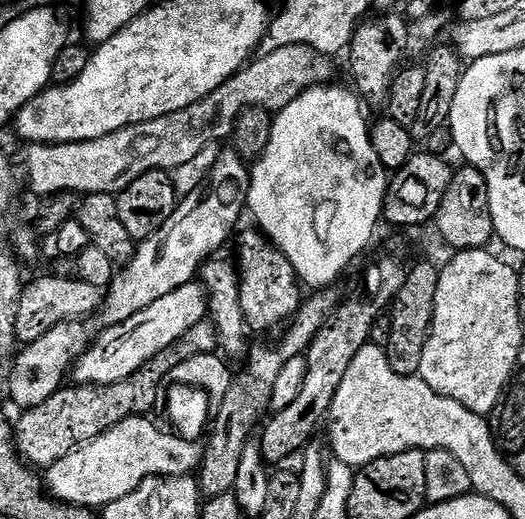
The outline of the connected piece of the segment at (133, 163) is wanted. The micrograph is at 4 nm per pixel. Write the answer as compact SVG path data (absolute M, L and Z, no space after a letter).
M291 45L282 47L276 51L268 52L262 56L264 59L256 58L254 61L248 62L242 71L237 72L229 81L222 83L217 89L213 89L213 93L209 93L209 97L205 97L201 101L197 101L193 105L189 105L185 109L177 109L177 113L169 113L165 117L157 117L153 121L145 121L137 125L129 125L125 129L117 129L117 133L109 133L105 137L97 137L89 141L77 141L76 143L32 143L26 148L27 150L27 183L31 186L31 191L36 197L44 197L49 195L61 194L66 191L74 192L76 196L86 197L88 195L113 195L118 196L119 192L124 191L129 185L133 185L133 181L137 181L137 177L145 177L145 173L150 171L165 171L174 173L181 165L189 165L189 161L193 161L193 157L197 157L197 153L201 153L201 149L216 146L220 141L218 139L232 138L235 122L239 119L243 112L251 107L264 107L269 113L277 113L281 109L285 109L285 105L289 105L297 97L301 97L303 93L310 87L318 87L326 84L327 79L331 75L332 60L326 55L318 55L312 47L301 47L299 45Z

